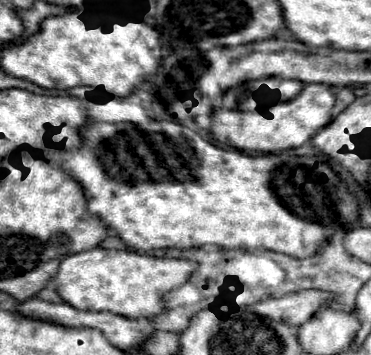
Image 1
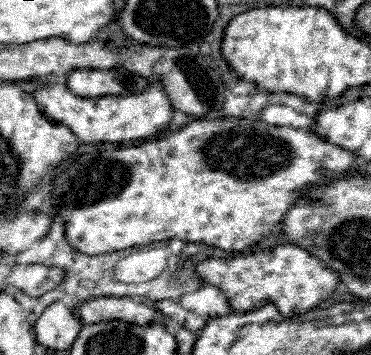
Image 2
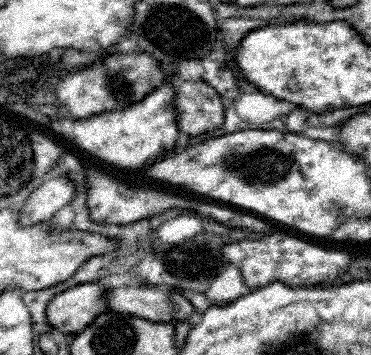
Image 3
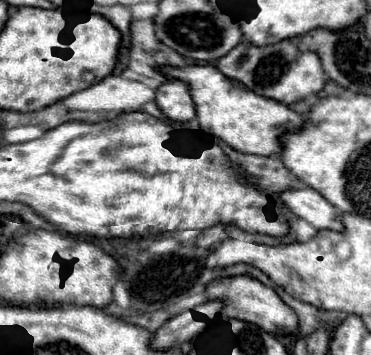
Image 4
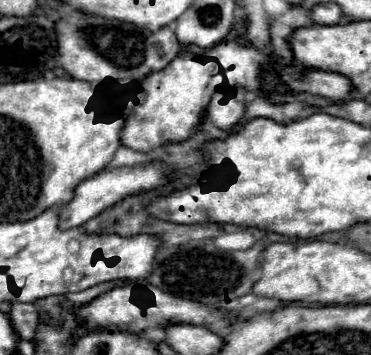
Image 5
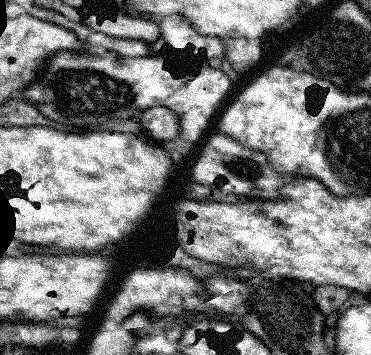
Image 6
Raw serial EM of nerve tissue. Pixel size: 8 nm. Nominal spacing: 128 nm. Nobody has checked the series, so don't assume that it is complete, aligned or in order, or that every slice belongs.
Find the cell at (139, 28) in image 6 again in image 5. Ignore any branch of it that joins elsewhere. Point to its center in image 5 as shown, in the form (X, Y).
(327, 14)

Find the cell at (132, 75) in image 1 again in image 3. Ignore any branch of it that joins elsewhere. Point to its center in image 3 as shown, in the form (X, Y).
(320, 68)

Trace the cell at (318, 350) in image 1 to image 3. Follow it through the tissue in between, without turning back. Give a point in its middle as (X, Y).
(73, 311)

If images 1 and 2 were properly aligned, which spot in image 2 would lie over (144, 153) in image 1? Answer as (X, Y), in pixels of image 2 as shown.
(226, 154)

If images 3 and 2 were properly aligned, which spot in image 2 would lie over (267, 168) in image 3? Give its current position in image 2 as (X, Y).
(269, 157)

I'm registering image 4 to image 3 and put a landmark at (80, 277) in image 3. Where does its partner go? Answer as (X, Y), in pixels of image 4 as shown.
(282, 288)

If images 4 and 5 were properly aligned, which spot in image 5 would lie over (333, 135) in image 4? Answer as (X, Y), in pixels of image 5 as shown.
(52, 118)

